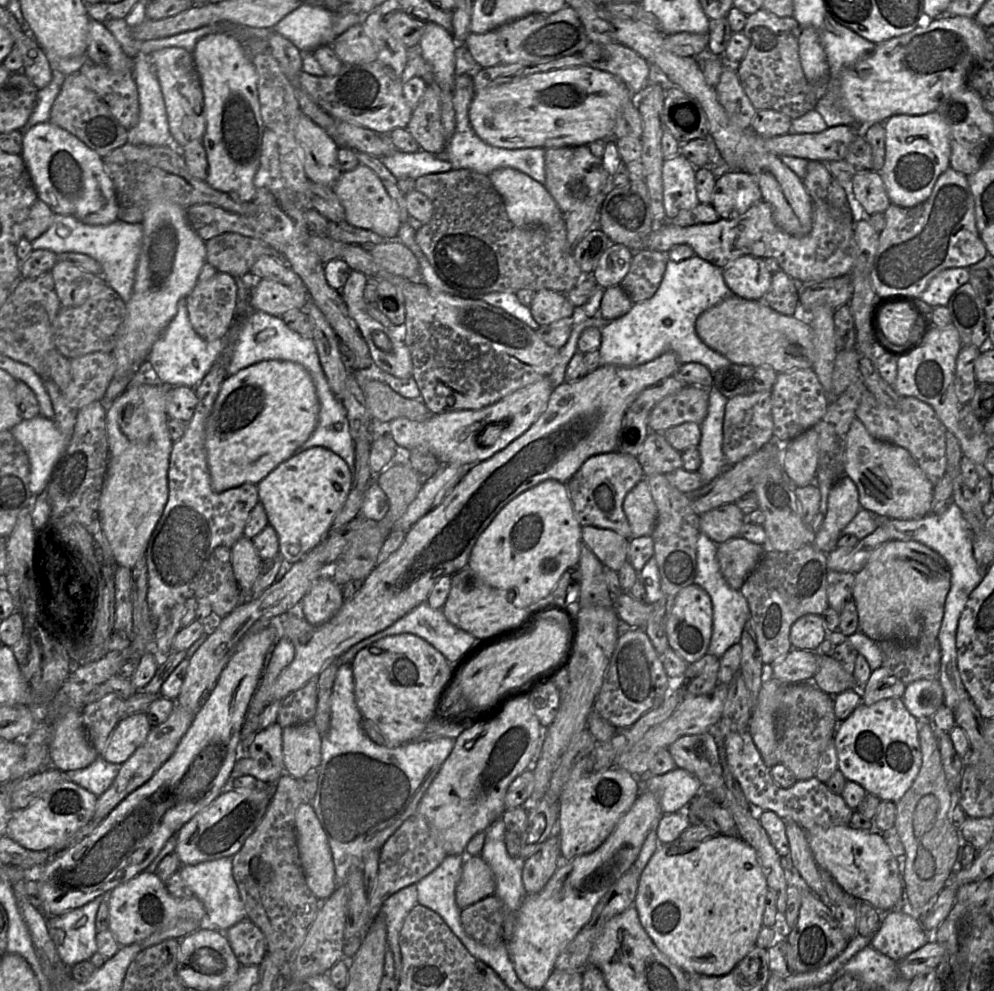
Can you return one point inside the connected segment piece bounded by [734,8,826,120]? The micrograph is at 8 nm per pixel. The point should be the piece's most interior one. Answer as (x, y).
(770, 73)

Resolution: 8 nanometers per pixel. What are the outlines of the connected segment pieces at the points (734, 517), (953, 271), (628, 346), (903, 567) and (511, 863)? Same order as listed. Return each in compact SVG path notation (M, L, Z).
M735 503L718 506L700 516L700 531L716 544L739 535L746 522L745 516Z
M967 267L945 269L930 281L920 299L934 307L947 306L953 293L969 280L970 270Z
M696 254L680 262L668 259L654 295L648 300L633 303L624 316L601 327L599 365L634 367L655 359L665 351L672 351L681 364L701 363L712 374L715 373L731 362L699 338L696 321L703 312L733 295L724 281L723 268Z
M890 540L856 573L853 600L858 610L859 630L875 642L915 642L921 635L936 640L950 587L950 568L938 552L920 542Z
M501 818L495 820L485 831L484 845L481 850L481 858L490 866L494 873L496 881L495 895L501 899L504 904L504 920L506 918L506 909L518 912L522 906L526 892L522 882L522 861L513 859L509 856L505 846L505 824Z

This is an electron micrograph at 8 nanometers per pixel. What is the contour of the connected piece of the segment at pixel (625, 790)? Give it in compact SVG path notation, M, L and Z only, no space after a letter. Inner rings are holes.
M582 758L570 772L559 798L557 834L562 861L596 850L612 833L639 795L637 778L622 768L593 771L593 759Z

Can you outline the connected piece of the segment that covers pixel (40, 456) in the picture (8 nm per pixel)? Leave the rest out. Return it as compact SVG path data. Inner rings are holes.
M38 415L23 419L10 429L29 458L29 488L33 495L44 491L56 464L66 450L64 435L53 419Z

